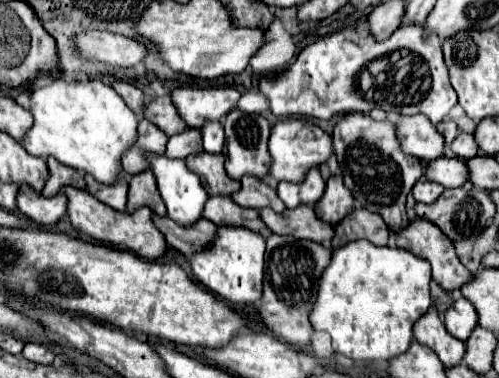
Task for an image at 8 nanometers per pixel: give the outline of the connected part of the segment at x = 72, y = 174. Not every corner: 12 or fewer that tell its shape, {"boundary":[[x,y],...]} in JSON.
{"boundary":[[47,159],[49,181],[45,197],[71,185],[85,189],[83,175],[55,159]]}

